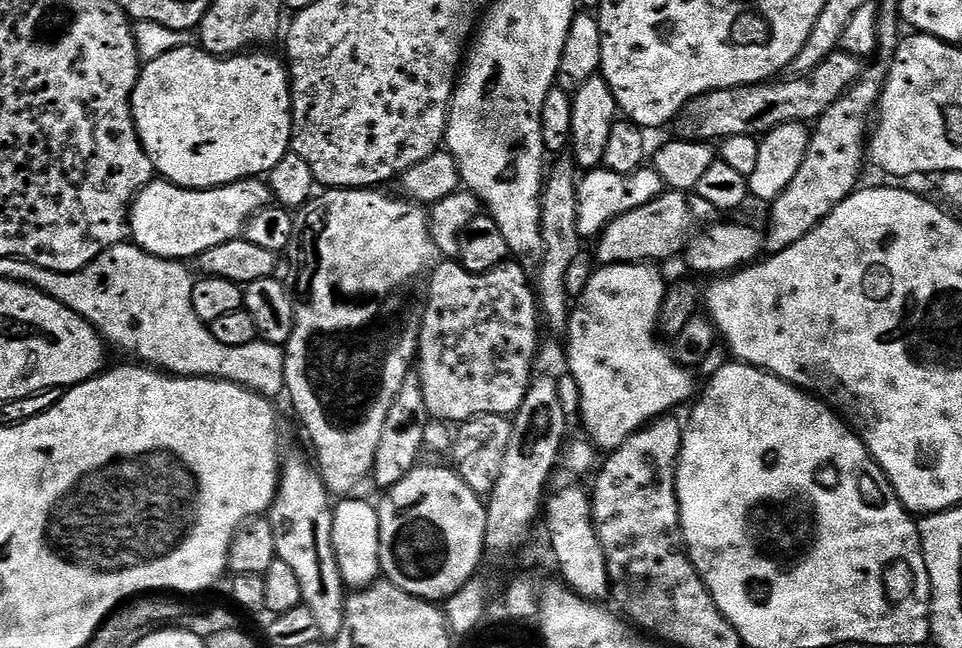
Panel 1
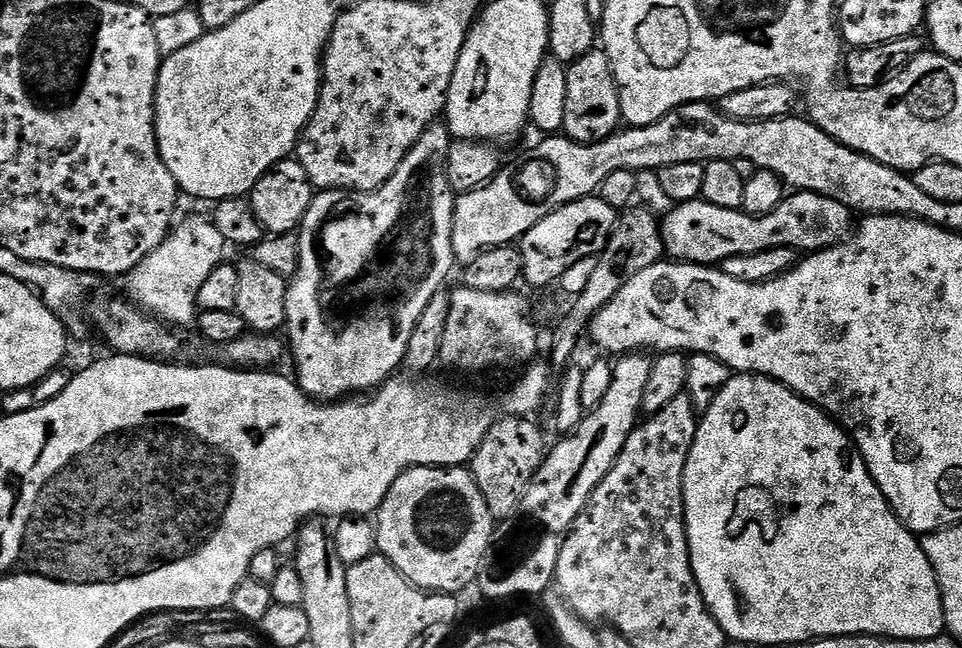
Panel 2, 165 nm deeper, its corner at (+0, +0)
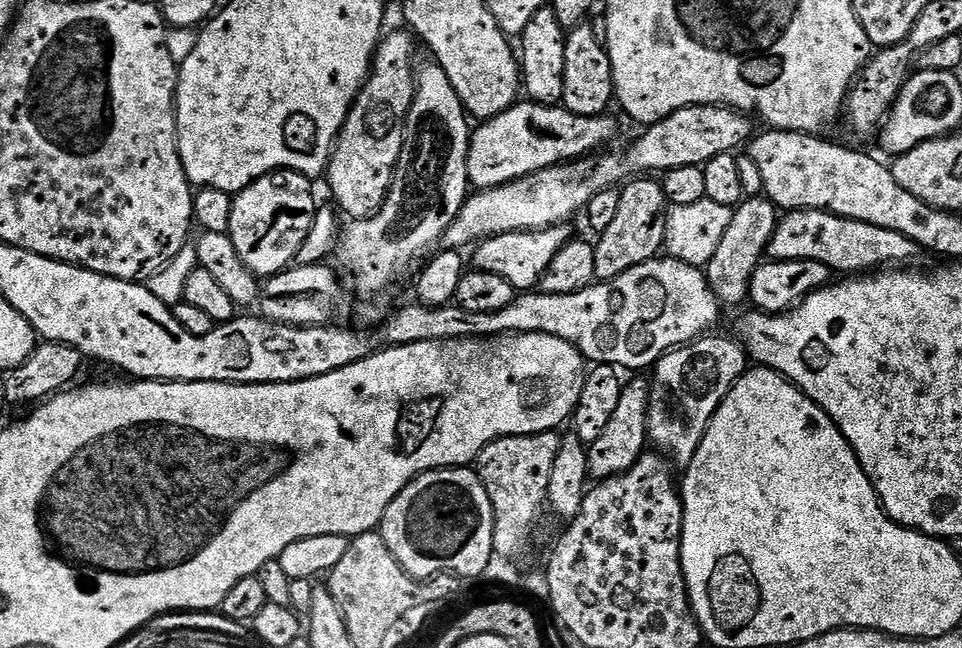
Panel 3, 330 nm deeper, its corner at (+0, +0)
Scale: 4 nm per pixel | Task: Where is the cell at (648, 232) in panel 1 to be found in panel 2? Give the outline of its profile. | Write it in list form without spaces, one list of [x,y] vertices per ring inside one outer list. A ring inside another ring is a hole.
[[[796,190],[785,195],[784,201],[773,212],[761,216],[751,216],[738,208],[726,210],[703,198],[677,204],[671,213],[663,217],[660,233],[664,251],[673,261],[720,266],[726,258],[762,254],[766,250],[792,248],[798,254],[821,252],[823,248],[839,244],[849,235],[852,219],[852,209],[842,206],[842,202],[817,192]]]

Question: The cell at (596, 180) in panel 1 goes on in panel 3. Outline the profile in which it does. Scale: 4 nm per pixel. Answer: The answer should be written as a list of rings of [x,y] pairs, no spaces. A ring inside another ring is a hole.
[[[555,224],[552,228],[539,228],[537,232],[503,232],[497,236],[491,236],[488,240],[481,240],[475,245],[470,256],[470,264],[477,272],[486,274],[498,274],[498,278],[506,278],[510,286],[517,290],[532,290],[537,287],[546,274],[546,266],[554,262],[554,254],[562,250],[568,241],[573,239],[568,224]]]

